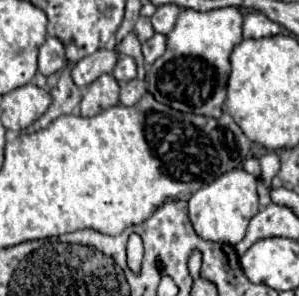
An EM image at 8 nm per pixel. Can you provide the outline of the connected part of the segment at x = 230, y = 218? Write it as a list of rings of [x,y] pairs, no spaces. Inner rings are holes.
[[[233,168],[225,172],[211,184],[199,188],[189,200],[189,216],[193,222],[195,232],[213,242],[237,244],[243,240],[249,220],[259,212],[259,198],[257,198],[257,178],[243,168]]]

